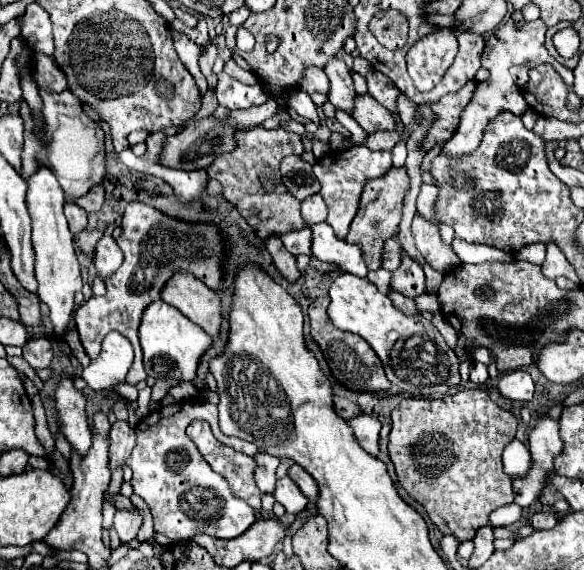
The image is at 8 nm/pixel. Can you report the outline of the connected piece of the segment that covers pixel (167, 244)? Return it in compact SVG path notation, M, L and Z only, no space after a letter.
M128 202L122 216L124 232L118 238L118 246L124 252L122 266L106 280L106 296L92 296L74 312L76 328L80 340L90 358L96 358L104 336L112 330L122 332L134 346L136 358L128 372L128 384L136 386L140 380L146 380L142 364L142 348L138 340L138 328L142 322L144 310L160 300L164 284L174 276L174 272L188 272L200 278L212 290L224 290L222 286L222 260L224 252L224 234L214 222L188 222L174 216L168 216L144 202Z

